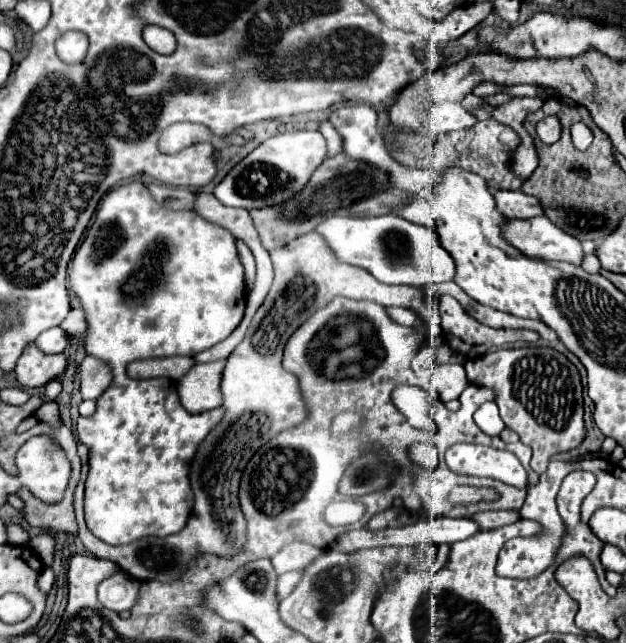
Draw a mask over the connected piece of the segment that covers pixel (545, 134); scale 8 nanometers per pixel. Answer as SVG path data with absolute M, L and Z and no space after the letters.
M547 116L537 124L537 134L545 144L553 144L561 136L561 124L555 116Z

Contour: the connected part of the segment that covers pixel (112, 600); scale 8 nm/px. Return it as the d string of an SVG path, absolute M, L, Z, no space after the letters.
M117 572L99 584L97 594L99 594L99 602L105 608L123 612L123 610L131 610L131 606L135 604L137 590L139 590L137 578L131 578L125 572Z

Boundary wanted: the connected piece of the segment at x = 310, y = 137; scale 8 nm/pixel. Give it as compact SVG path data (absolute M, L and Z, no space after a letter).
M297 130L277 134L259 144L249 156L245 156L231 172L215 186L213 196L225 206L237 208L263 208L289 200L311 178L313 170L325 160L327 144L317 130Z

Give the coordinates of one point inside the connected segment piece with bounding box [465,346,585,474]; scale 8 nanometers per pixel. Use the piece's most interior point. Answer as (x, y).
(538, 390)

